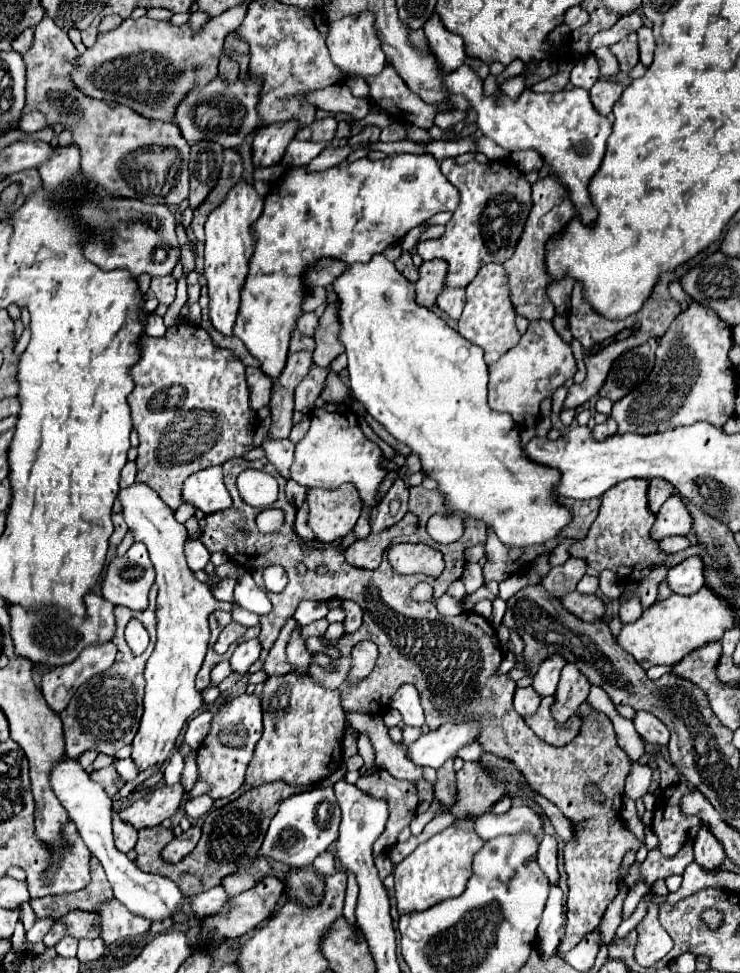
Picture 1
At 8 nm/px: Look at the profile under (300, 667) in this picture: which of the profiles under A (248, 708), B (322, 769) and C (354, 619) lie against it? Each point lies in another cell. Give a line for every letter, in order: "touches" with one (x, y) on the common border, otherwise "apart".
A: apart
B: touches (300, 673)
C: apart

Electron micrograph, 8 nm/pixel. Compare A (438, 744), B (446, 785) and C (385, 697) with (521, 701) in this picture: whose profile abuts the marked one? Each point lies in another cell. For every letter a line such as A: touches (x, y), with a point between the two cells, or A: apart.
A: apart
B: apart
C: touches (514, 706)

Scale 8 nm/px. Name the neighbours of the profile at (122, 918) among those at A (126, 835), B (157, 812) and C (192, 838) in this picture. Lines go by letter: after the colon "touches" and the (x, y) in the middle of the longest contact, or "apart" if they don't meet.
A: apart
B: apart
C: apart

